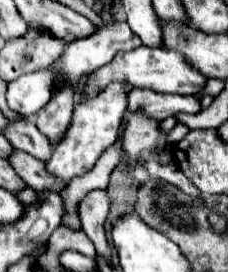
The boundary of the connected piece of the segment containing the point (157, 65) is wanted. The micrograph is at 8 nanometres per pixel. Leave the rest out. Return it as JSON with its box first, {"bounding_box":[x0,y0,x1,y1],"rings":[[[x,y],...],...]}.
{"bounding_box":[84,46,206,97],"rings":[[[140,46],[138,53],[116,53],[116,57],[96,69],[94,73],[90,73],[86,85],[84,85],[84,97],[96,97],[98,93],[102,93],[110,83],[120,81],[120,83],[128,83],[134,89],[154,89],[156,93],[180,93],[180,95],[194,95],[204,87],[206,77],[196,73],[192,67],[188,67],[184,63],[184,57],[180,53],[172,53],[172,51],[162,51],[159,48],[150,48],[147,46]]]}

